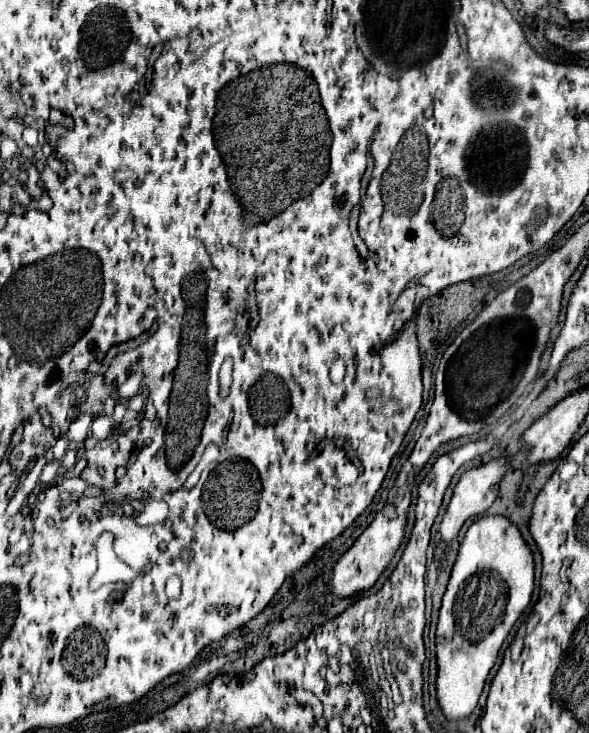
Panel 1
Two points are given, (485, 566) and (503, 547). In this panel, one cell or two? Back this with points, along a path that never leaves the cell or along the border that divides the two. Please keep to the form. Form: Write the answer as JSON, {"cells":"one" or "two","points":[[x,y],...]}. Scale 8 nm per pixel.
{"cells":"one","points":[[490,554]]}

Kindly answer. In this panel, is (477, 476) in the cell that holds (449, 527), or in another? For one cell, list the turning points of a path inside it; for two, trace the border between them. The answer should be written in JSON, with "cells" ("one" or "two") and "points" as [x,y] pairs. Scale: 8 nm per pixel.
{"cells":"one","points":[[467,502]]}

